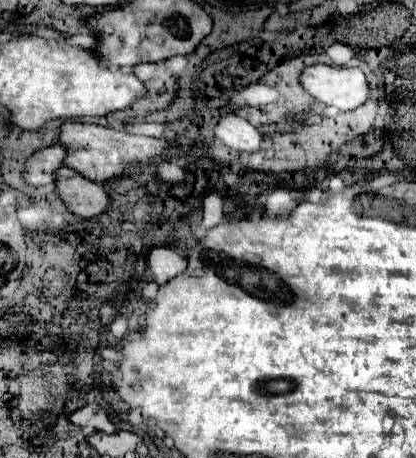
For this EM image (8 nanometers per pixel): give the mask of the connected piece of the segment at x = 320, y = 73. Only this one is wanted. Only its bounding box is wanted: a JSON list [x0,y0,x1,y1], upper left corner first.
[301,65,369,111]

